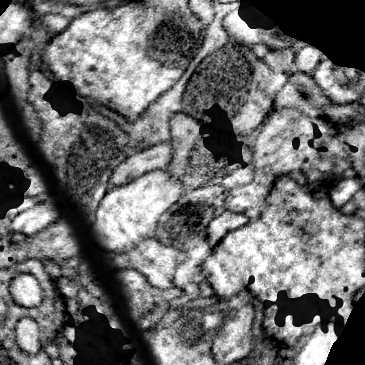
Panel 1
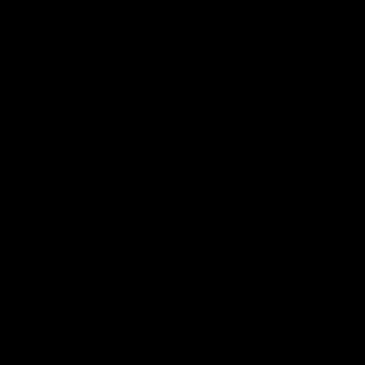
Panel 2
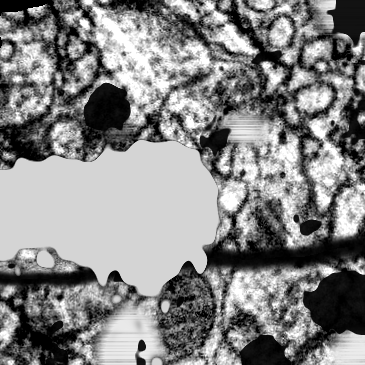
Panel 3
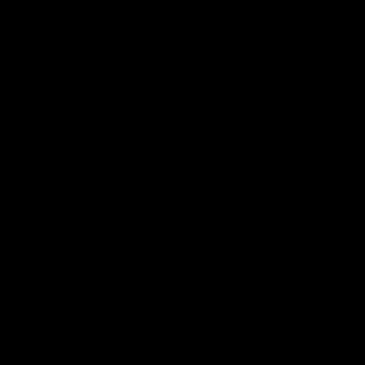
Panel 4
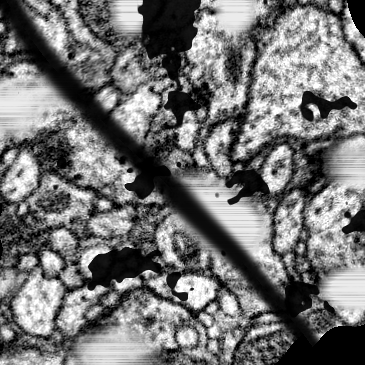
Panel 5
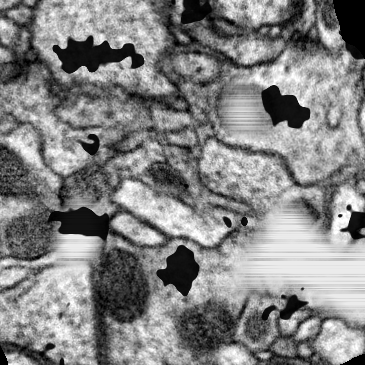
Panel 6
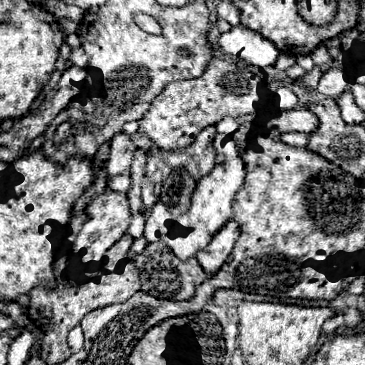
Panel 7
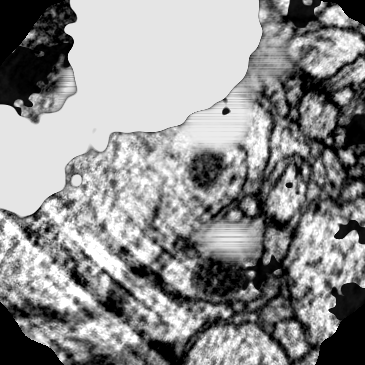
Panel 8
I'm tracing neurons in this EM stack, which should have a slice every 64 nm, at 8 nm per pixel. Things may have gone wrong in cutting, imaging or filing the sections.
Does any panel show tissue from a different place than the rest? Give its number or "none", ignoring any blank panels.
8

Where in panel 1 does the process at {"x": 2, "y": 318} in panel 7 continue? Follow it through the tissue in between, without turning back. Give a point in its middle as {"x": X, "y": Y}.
{"x": 363, "y": 197}

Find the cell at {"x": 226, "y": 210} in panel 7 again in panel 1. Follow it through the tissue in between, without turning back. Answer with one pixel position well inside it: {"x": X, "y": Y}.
{"x": 121, "y": 218}

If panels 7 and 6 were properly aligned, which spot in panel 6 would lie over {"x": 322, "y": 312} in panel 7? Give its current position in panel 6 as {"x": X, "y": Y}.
{"x": 92, "y": 358}

